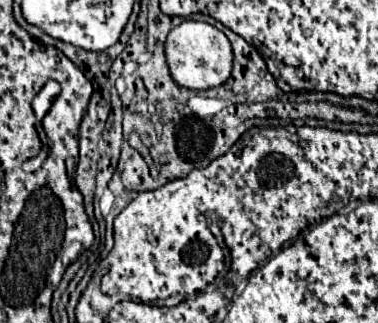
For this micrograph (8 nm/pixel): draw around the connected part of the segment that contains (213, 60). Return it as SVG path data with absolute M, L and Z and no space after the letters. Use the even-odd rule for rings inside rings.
M183 21L173 27L165 41L165 57L171 79L189 91L205 91L223 85L233 69L233 47L231 41L215 25L205 21Z

